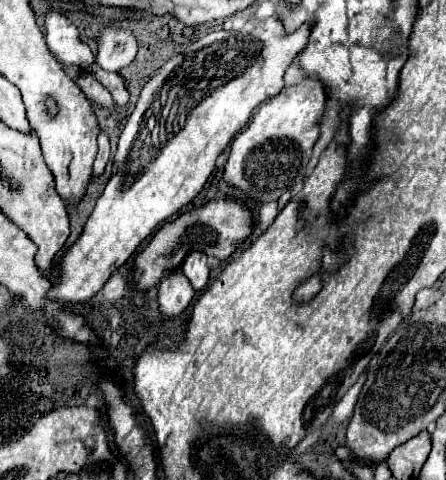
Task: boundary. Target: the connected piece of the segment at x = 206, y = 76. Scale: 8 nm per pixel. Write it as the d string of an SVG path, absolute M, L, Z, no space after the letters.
M270 16L264 22L248 20L242 30L214 30L192 42L186 52L172 56L148 80L120 134L112 176L102 196L96 200L80 238L58 258L54 266L54 282L46 294L50 300L58 304L88 302L108 282L112 272L134 254L138 244L148 234L158 230L170 216L196 198L212 174L216 158L248 124L252 110L268 100L270 94L278 94L284 88L284 70L308 42L308 32L310 26L304 24L294 34L286 36L284 26L276 16Z

